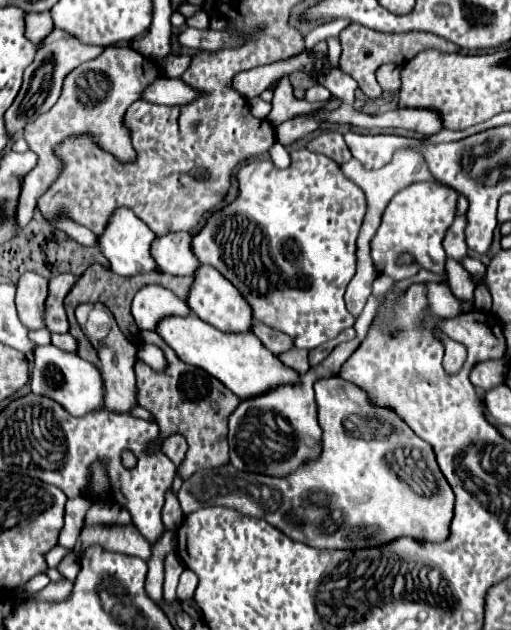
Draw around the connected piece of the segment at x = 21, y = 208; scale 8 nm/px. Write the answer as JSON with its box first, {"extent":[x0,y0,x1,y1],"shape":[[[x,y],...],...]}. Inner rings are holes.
{"extent":[16,47,158,227],"shape":[[[106,47],[106,51],[98,59],[82,63],[64,79],[62,95],[56,101],[56,105],[44,115],[40,115],[34,123],[28,123],[28,127],[24,127],[24,139],[30,145],[30,149],[40,157],[40,161],[26,175],[24,187],[20,191],[20,203],[16,207],[16,223],[20,223],[20,227],[28,225],[36,207],[36,199],[58,177],[62,163],[54,155],[54,147],[62,143],[68,135],[92,133],[96,143],[110,151],[116,159],[134,161],[136,153],[132,149],[130,133],[124,127],[124,113],[140,97],[140,93],[158,77],[158,63],[142,57],[132,47]]]}

